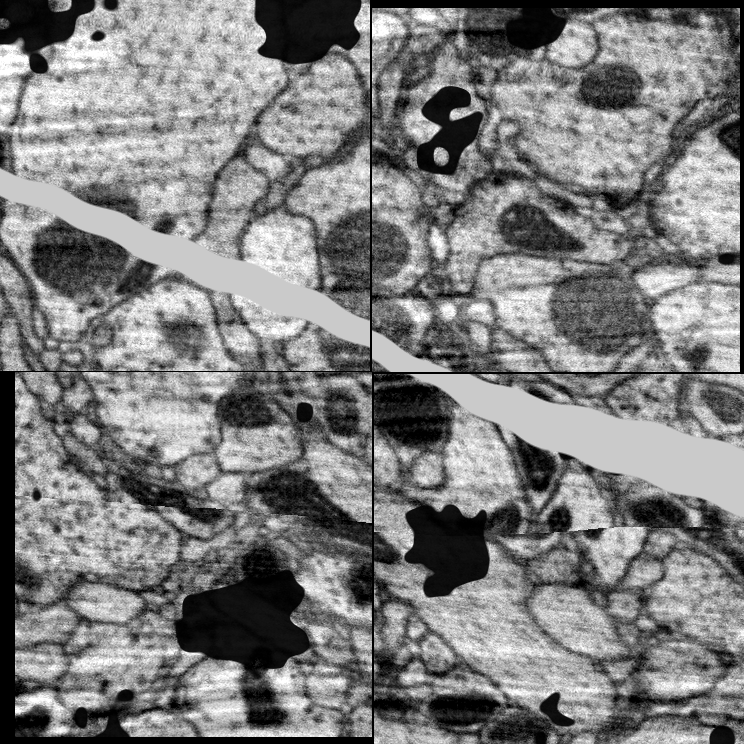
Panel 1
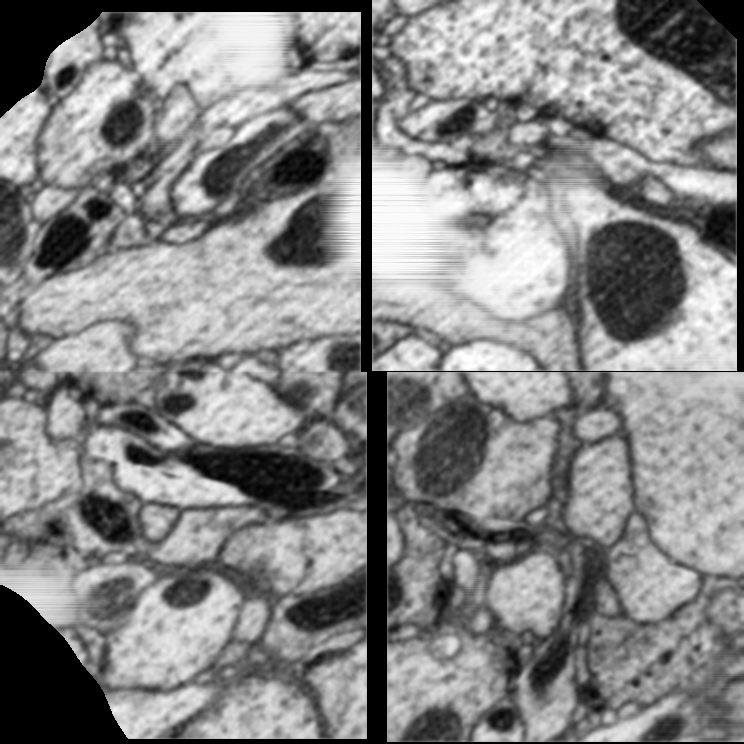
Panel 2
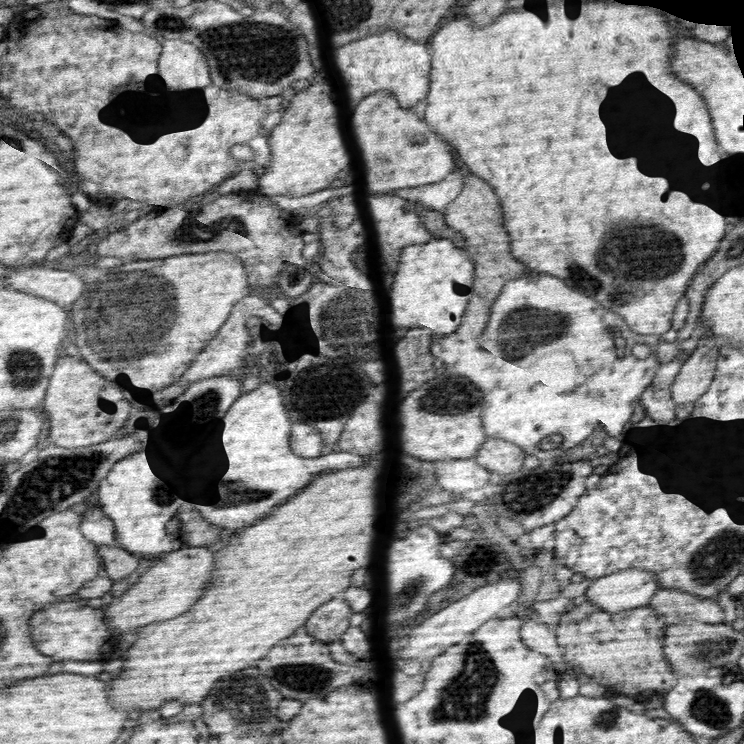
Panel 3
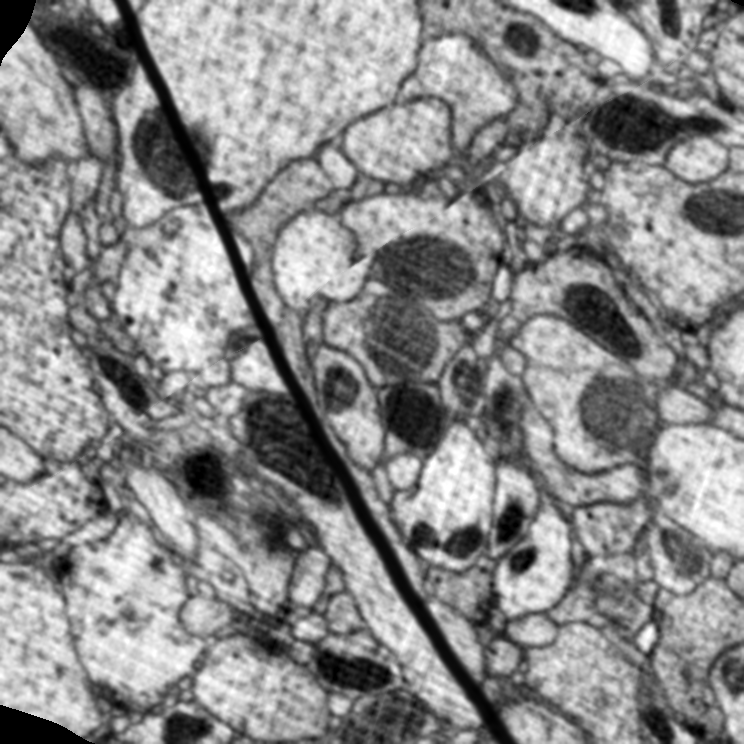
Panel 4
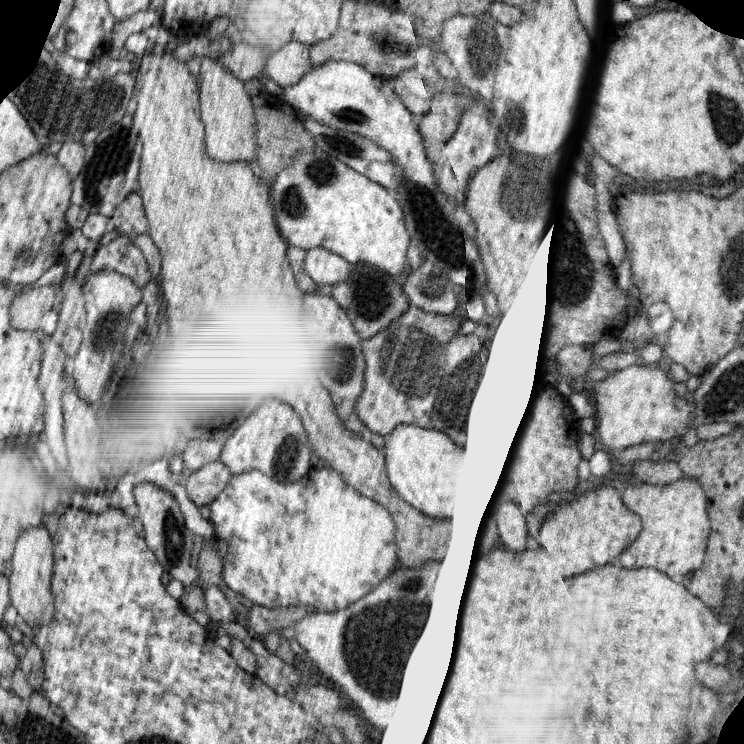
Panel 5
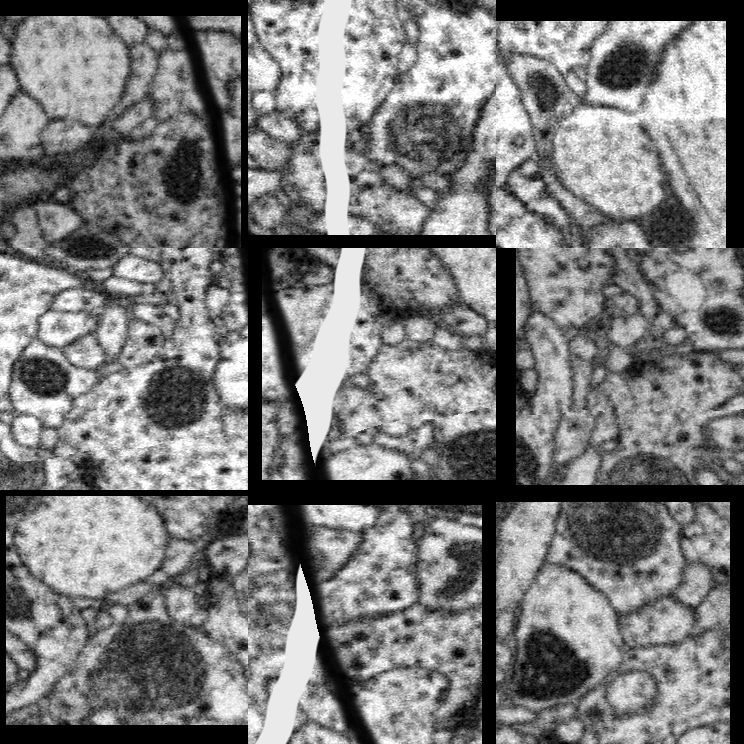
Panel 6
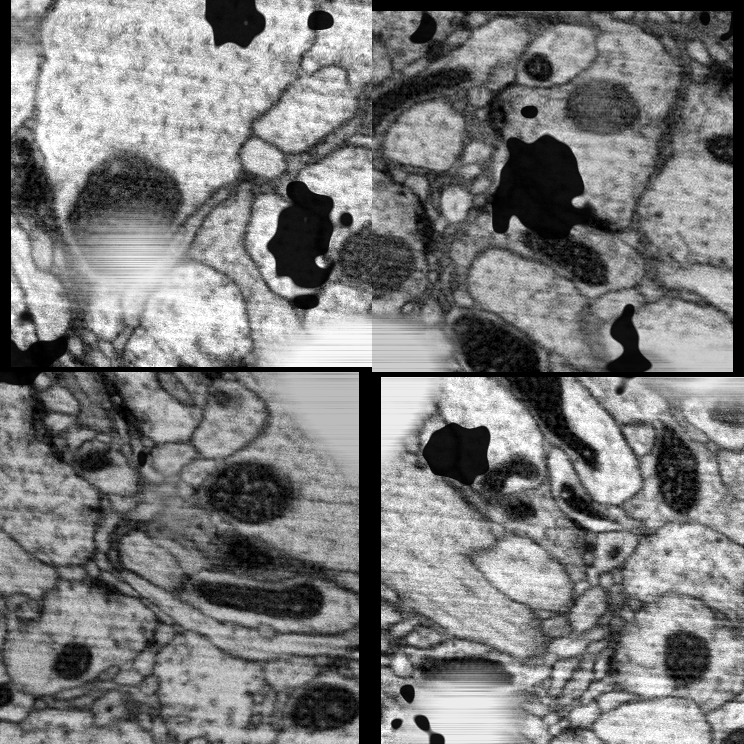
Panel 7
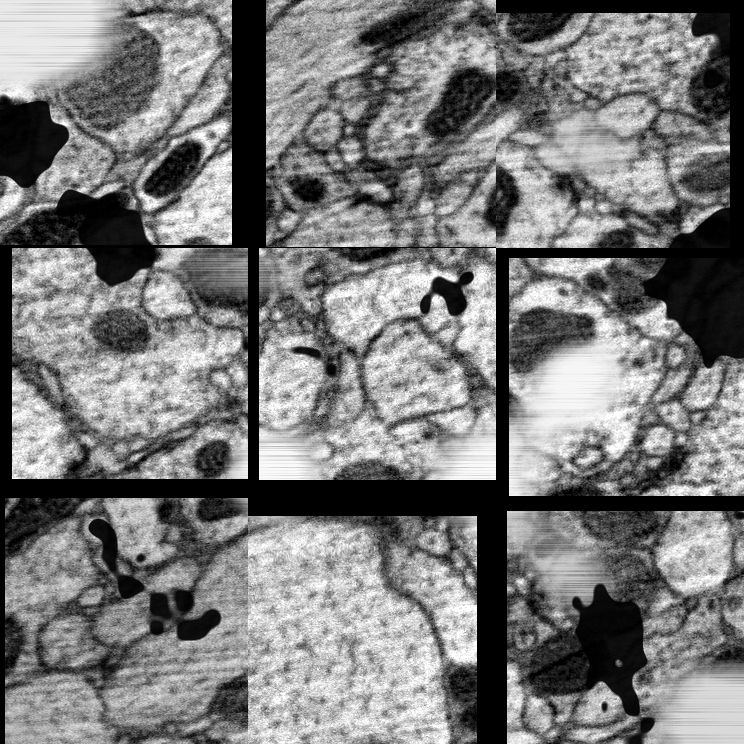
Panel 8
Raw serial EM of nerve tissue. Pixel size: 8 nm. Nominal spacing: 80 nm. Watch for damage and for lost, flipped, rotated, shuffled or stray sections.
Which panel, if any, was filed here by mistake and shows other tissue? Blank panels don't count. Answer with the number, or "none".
6

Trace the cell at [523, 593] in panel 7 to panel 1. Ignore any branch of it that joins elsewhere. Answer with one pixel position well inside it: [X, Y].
[567, 614]

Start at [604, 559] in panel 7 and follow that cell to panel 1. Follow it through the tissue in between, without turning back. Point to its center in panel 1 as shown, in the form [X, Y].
[645, 571]

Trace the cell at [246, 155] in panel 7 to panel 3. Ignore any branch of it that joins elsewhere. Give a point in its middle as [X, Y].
[436, 196]

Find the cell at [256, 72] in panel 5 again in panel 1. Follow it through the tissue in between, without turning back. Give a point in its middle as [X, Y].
[623, 606]

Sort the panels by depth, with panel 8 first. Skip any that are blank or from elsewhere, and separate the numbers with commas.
8, 3, 1, 4, 5, 2, 7

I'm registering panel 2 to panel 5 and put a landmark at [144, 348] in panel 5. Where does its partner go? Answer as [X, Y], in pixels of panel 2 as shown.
[257, 194]

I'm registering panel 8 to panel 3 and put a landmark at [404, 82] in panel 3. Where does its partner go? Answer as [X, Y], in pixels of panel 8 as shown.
[435, 305]

